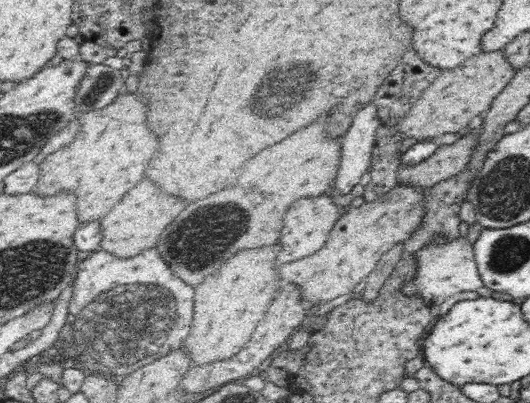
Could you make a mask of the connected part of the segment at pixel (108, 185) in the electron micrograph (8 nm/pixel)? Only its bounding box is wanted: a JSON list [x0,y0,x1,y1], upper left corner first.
[31,90,155,222]

